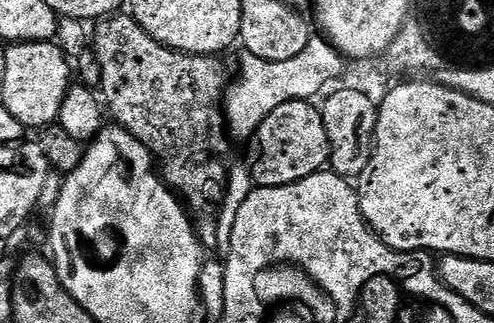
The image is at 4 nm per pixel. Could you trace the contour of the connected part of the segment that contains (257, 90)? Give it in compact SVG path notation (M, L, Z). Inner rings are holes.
M312 35L309 46L297 54L297 58L289 58L285 62L264 62L256 56L246 54L240 55L239 60L239 77L232 79L225 89L223 98L223 111L225 113L225 123L232 137L247 136L258 133L261 122L277 110L277 106L285 106L285 102L294 100L310 100L313 94L317 93L325 82L332 81L345 71L344 57L340 56L339 51L329 43L322 35Z

